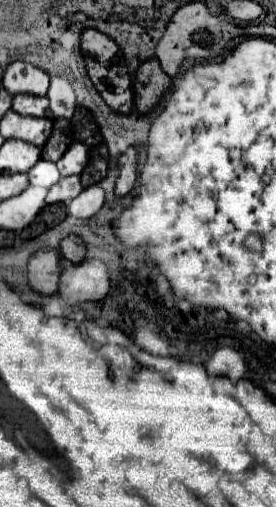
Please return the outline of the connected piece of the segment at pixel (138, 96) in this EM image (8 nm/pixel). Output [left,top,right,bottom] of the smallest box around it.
[133,58,171,114]

